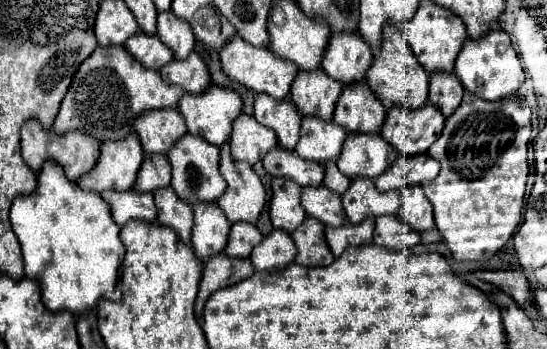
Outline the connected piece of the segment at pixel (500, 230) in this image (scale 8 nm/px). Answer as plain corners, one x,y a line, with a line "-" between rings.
466,93
456,113
446,119
440,139
428,149
428,155
440,163
440,173
422,189
434,207
436,227
456,261
484,263
516,231
530,169
530,141
530,109
524,109
516,97
488,103

